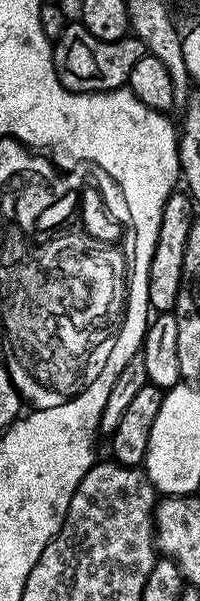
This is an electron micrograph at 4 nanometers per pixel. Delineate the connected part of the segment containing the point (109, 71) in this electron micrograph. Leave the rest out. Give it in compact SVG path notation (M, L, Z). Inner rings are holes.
M67 23L61 38L53 45L54 68L58 71L58 81L69 92L113 92L129 81L132 66L140 62L147 50L139 40L127 38L116 42L104 42L82 27L81 23Z

